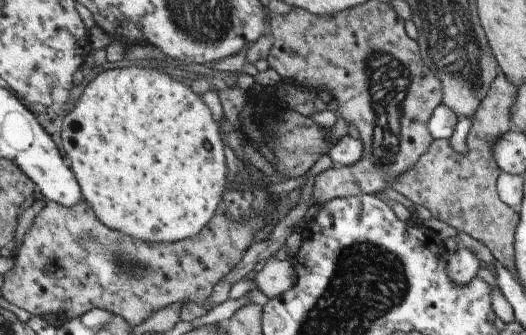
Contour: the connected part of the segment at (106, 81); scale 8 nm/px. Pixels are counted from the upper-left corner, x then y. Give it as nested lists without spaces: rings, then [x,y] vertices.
[[[124,67],[100,72],[95,79],[89,81],[82,95],[79,97],[76,107],[69,112],[63,120],[61,131],[62,151],[66,162],[81,189],[83,199],[88,201],[90,207],[96,213],[96,217],[110,229],[120,231],[124,235],[130,235],[132,239],[146,241],[146,243],[174,243],[182,239],[188,239],[198,235],[204,225],[212,219],[218,205],[223,198],[226,189],[228,169],[226,157],[224,157],[224,143],[220,135],[220,129],[214,120],[209,107],[204,103],[202,96],[192,90],[190,82],[177,76],[168,75],[156,68],[150,67]]]

